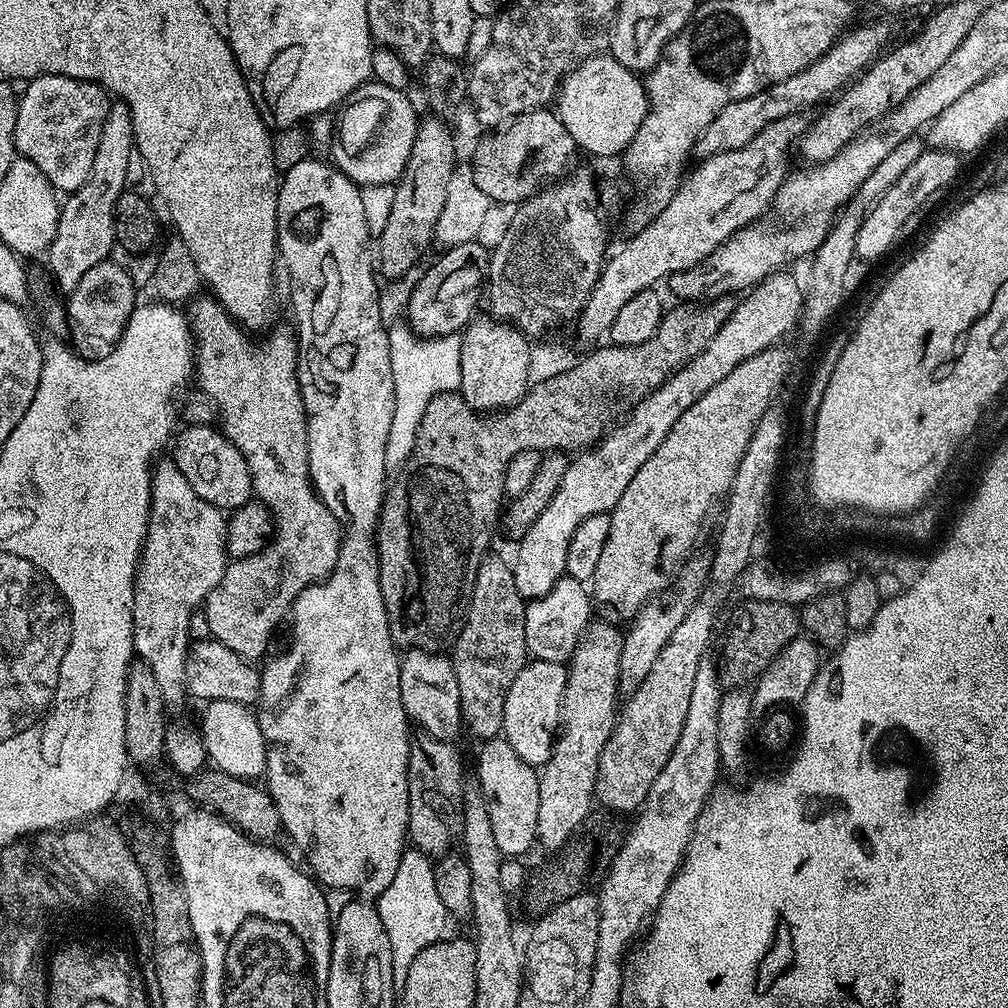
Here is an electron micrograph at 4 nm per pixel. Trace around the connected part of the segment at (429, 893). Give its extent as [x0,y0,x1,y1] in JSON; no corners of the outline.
[374,850,450,986]

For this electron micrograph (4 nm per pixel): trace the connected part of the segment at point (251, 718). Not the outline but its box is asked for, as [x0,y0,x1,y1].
[198,699,267,779]

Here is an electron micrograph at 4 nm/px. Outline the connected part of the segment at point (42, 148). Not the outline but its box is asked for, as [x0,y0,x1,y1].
[14,76,110,194]

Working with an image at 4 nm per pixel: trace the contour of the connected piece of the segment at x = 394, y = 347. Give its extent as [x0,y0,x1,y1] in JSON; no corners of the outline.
[386,323,460,470]

